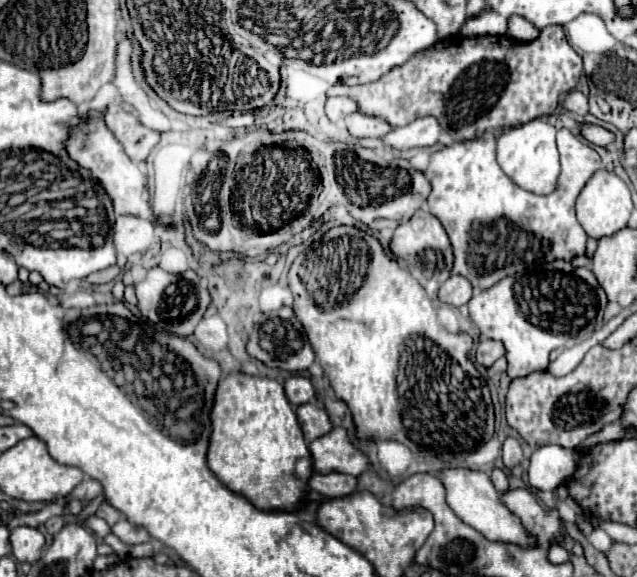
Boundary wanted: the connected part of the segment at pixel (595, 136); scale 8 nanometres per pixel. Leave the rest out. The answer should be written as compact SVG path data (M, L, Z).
M582 124L582 136L584 136L588 142L596 144L596 146L606 146L608 142L614 140L614 134L612 134L612 132L608 132L608 130L602 128L602 126L592 126L592 124Z

